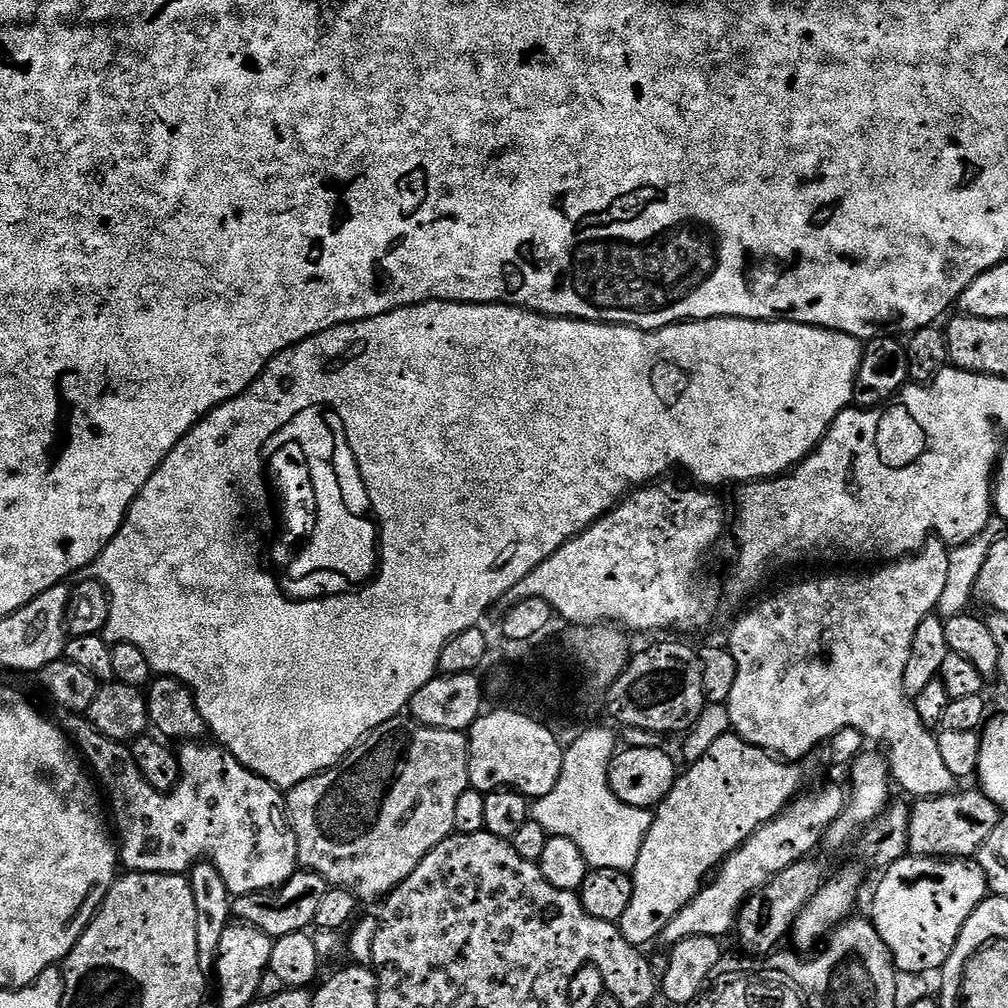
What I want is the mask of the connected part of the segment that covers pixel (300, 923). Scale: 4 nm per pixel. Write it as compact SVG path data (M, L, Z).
M297 870L281 888L235 897L232 902L232 915L239 923L254 926L273 938L302 932L315 925L318 905L322 903L329 887L328 881L323 880L316 872Z

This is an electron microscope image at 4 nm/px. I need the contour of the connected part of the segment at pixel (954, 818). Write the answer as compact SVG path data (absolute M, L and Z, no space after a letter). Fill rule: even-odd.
M957 790L946 796L925 796L911 805L908 852L914 856L937 858L972 858L980 847L994 834L1002 811L998 805L979 790Z

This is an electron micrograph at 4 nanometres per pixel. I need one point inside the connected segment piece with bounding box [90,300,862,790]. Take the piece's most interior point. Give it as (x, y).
(434, 455)

